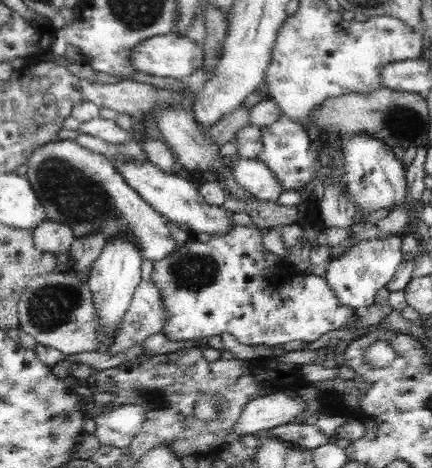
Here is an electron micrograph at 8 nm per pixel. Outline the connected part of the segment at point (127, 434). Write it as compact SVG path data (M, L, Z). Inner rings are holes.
M122 406L121 409L110 410L94 420L94 434L101 445L112 445L127 450L146 417L140 406Z

